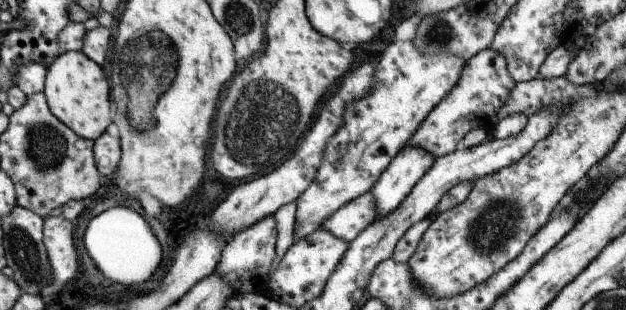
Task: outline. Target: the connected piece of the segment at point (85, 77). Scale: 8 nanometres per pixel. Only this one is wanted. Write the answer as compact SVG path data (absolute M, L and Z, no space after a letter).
M81 51L62 52L48 64L42 93L49 112L78 137L94 141L105 132L112 119L106 71Z

